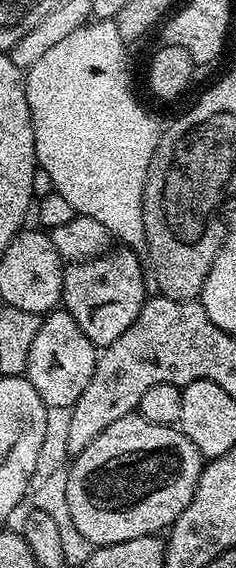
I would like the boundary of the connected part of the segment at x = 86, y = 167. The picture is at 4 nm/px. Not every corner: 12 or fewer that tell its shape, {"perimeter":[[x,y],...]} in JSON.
{"perimeter":[[115,21],[26,70],[36,164],[77,215],[147,251],[161,127]]}

